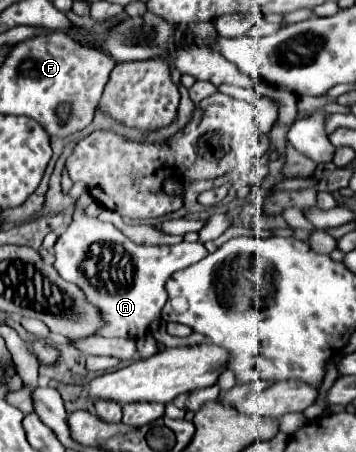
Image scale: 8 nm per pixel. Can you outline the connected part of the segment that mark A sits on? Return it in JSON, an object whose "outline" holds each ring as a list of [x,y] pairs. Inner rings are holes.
{"outline":[[[82,211],[74,213],[74,221],[58,237],[58,241],[54,245],[54,253],[56,253],[54,267],[58,269],[60,277],[70,281],[70,283],[76,283],[86,293],[88,301],[92,301],[94,305],[98,305],[102,309],[104,319],[106,319],[106,327],[102,329],[102,337],[130,337],[130,339],[146,335],[148,325],[160,317],[160,311],[168,299],[166,289],[164,289],[164,283],[168,281],[168,277],[172,273],[176,273],[178,269],[186,269],[208,255],[206,247],[198,241],[196,243],[182,241],[182,243],[172,245],[172,247],[136,245],[120,229],[116,229],[112,223],[102,223],[96,217],[86,217]]]}

